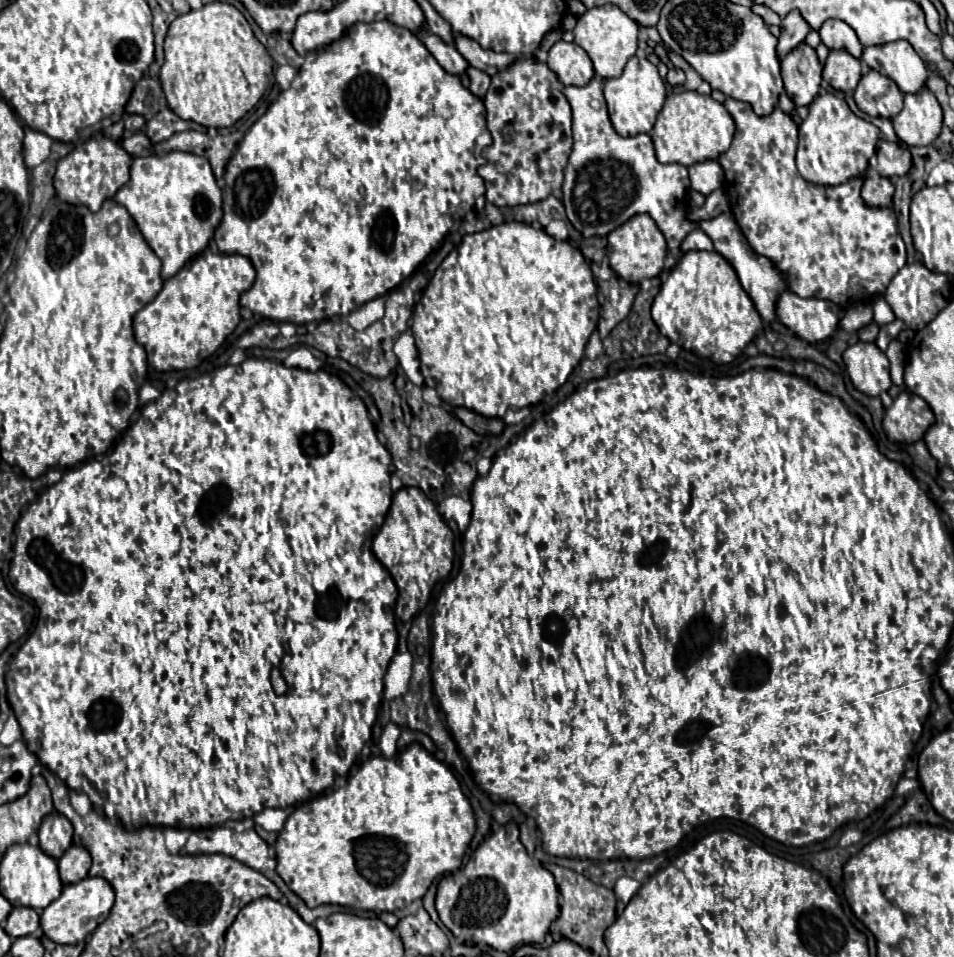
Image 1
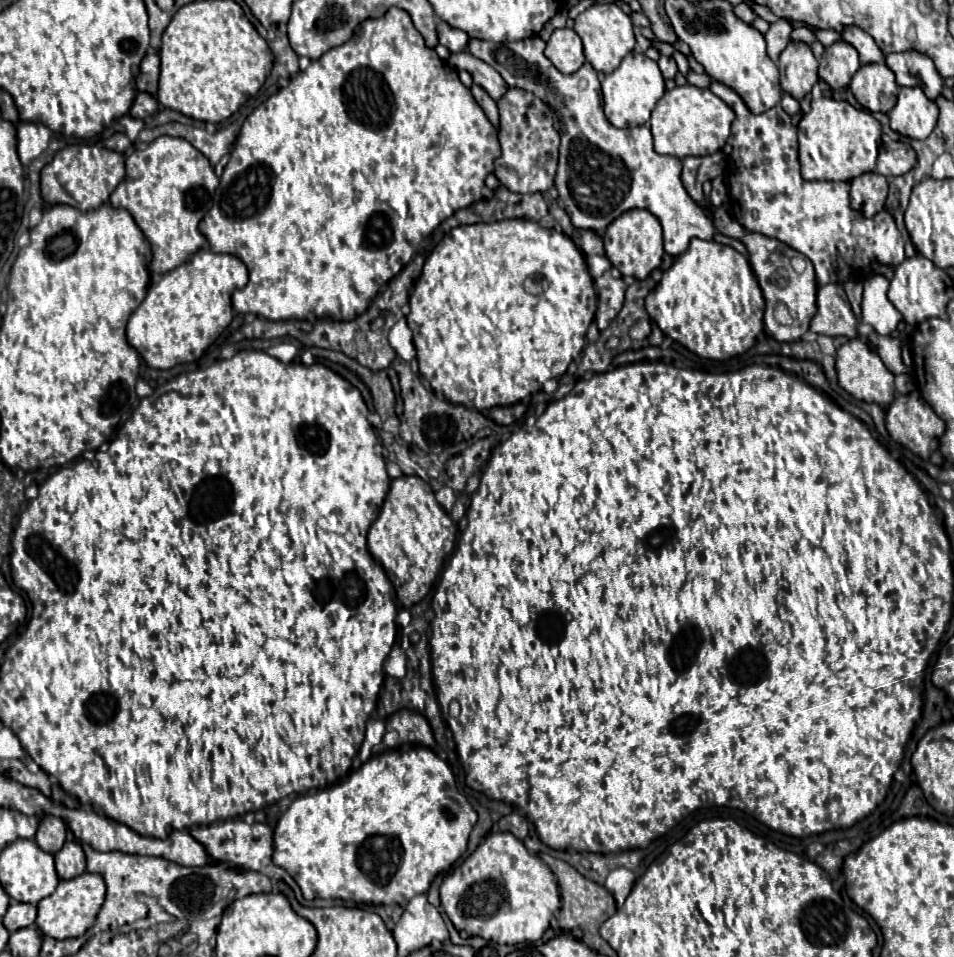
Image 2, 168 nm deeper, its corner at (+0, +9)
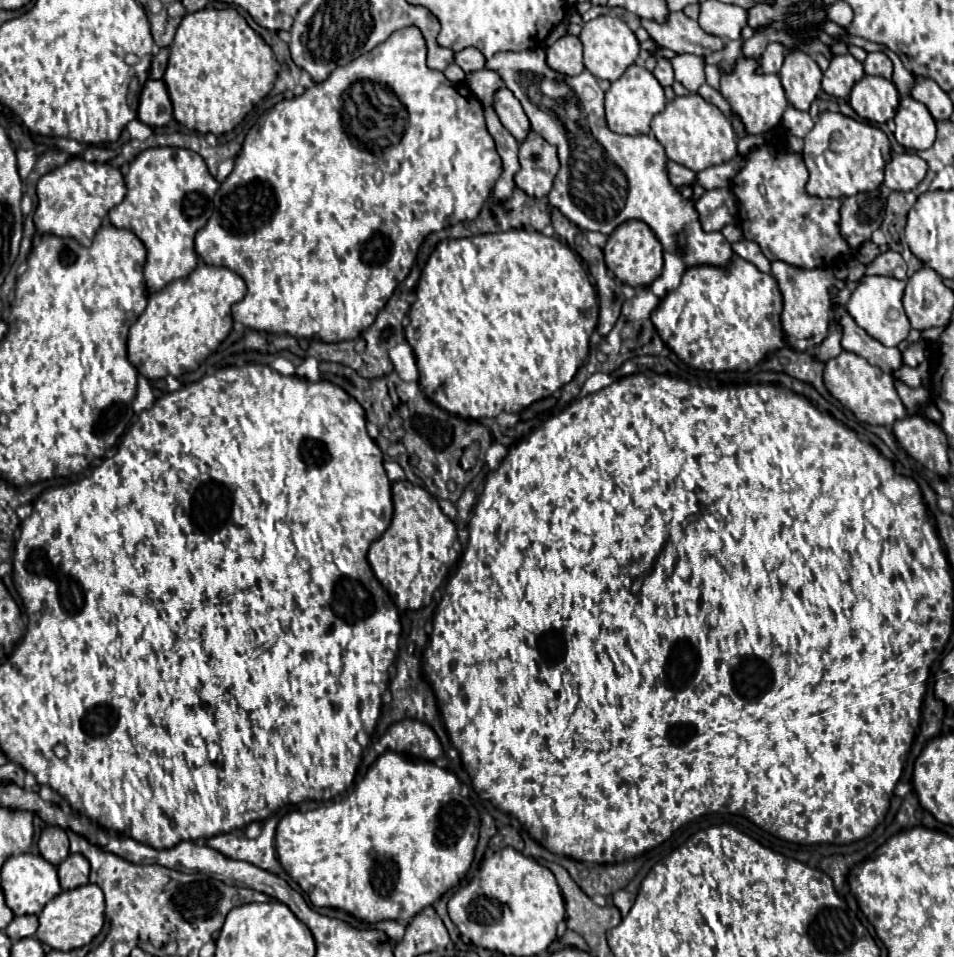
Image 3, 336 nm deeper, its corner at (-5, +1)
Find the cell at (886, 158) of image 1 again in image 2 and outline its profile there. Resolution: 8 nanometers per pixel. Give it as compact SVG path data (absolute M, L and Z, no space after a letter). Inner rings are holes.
M884 135L882 145L878 149L878 161L876 161L876 171L880 175L904 175L916 165L916 153L910 147L910 143L904 141L894 141Z

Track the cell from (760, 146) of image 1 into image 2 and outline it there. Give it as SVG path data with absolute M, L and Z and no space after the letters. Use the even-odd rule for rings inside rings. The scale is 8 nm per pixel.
M712 81L710 91L736 113L728 139L732 151L724 179L730 189L732 213L746 231L778 239L806 255L814 265L818 285L866 279L864 269L870 269L874 263L896 267L906 259L892 213L882 209L868 219L862 211L852 209L850 183L806 181L800 175L798 129L780 105L756 115L730 87Z

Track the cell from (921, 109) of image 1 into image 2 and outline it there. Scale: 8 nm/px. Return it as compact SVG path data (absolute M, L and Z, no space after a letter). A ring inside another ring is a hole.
M902 87L896 107L888 113L890 127L910 139L926 139L938 121L938 105L920 87Z

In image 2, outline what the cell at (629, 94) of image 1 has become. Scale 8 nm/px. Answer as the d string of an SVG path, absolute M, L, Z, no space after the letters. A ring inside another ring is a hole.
M628 53L620 67L608 73L602 81L604 113L614 127L636 127L650 121L650 113L658 99L664 95L664 77L656 61L648 59L644 53Z

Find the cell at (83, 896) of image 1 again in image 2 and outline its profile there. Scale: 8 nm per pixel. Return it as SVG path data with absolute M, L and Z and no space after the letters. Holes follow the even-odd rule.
M82 873L74 879L60 881L56 891L48 897L44 897L38 903L38 917L36 925L40 931L54 939L68 939L68 937L80 937L94 925L94 919L106 899L106 883L98 873Z

